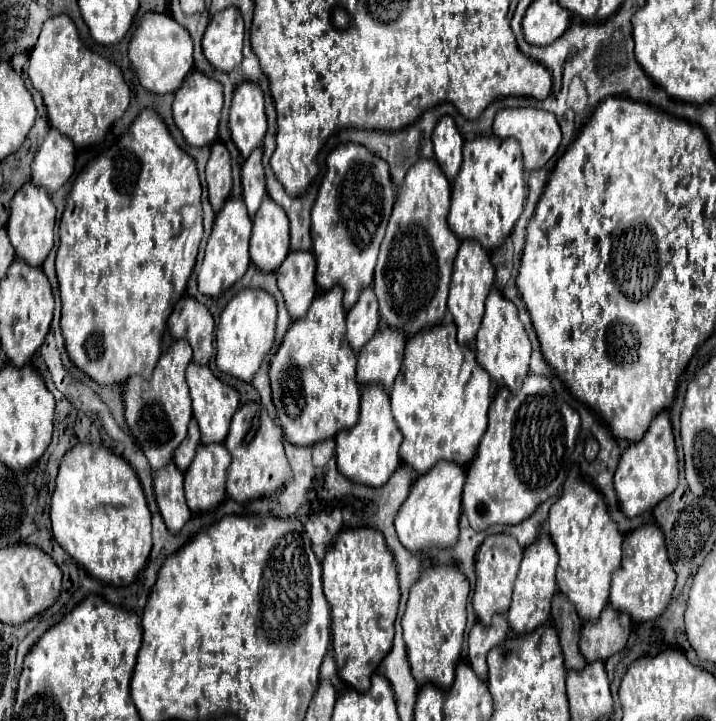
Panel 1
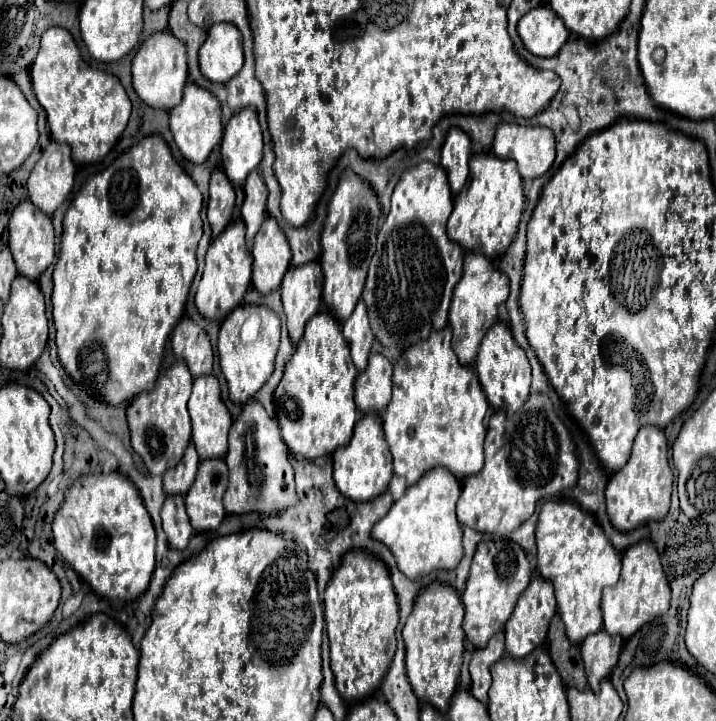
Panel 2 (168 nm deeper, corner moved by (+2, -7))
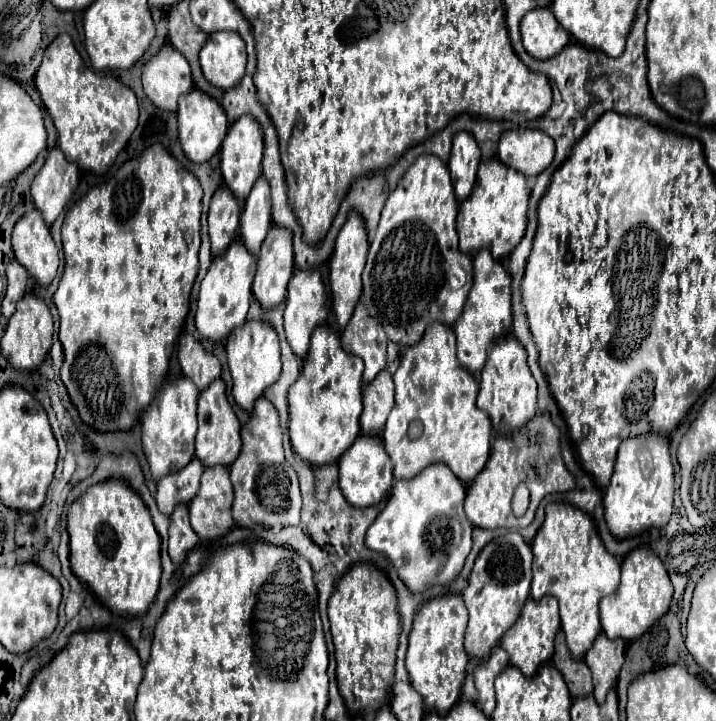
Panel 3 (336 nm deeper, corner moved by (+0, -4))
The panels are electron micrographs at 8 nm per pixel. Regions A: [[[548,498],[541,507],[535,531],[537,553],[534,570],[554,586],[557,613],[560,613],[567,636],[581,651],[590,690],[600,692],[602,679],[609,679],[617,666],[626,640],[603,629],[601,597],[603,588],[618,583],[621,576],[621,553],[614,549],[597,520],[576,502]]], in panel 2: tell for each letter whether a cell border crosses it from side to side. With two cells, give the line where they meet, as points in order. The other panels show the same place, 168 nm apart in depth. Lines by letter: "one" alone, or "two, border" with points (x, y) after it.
A: two, border (602, 629), (600, 628), (590, 633), (578, 646)

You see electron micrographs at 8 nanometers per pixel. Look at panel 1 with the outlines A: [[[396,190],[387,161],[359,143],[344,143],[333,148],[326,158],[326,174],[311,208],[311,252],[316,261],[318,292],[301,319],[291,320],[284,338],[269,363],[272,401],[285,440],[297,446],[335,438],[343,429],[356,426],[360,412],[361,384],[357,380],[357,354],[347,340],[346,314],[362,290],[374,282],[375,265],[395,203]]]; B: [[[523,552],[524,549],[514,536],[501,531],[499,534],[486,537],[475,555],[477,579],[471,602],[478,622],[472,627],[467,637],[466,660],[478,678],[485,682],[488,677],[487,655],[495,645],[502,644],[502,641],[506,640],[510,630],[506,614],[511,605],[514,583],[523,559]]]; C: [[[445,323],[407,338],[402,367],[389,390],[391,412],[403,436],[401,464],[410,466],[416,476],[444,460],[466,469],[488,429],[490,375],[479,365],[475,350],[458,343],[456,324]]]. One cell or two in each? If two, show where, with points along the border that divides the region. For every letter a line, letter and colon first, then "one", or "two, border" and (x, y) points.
A: two, border (318, 291), (327, 290), (334, 284), (339, 284), (343, 289), (342, 305), (346, 312)
B: two, border (505, 615), (495, 613), (491, 617), (489, 625), (478, 622)
C: one

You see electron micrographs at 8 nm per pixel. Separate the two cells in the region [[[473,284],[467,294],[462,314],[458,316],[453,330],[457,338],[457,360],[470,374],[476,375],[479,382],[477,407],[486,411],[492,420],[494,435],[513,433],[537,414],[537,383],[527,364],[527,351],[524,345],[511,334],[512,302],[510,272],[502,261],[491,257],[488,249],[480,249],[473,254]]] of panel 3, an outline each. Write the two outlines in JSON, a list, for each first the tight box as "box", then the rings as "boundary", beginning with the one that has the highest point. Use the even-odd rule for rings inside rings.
[{"box":[453,249,512,375],"boundary":[[[480,249],[473,254],[473,284],[467,294],[462,314],[458,316],[453,330],[457,338],[457,360],[470,374],[478,375],[487,359],[487,349],[491,343],[511,334],[512,302],[510,272],[502,261],[491,257],[488,249]]]},{"box":[477,334,537,436],"boundary":[[[505,334],[491,343],[487,349],[487,359],[477,377],[477,407],[488,413],[494,435],[508,436],[537,414],[537,383],[527,364],[527,351],[513,334]]]}]

